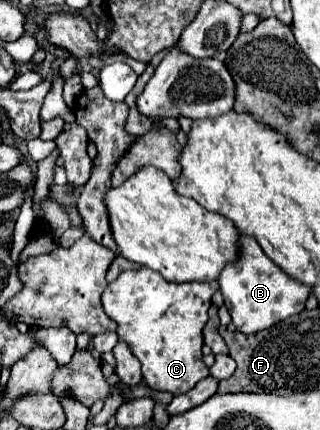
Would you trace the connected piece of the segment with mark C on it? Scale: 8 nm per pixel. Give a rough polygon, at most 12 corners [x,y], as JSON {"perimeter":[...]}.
{"perimeter":[[141,267],[103,291],[151,389],[209,375],[201,353],[217,281]]}

